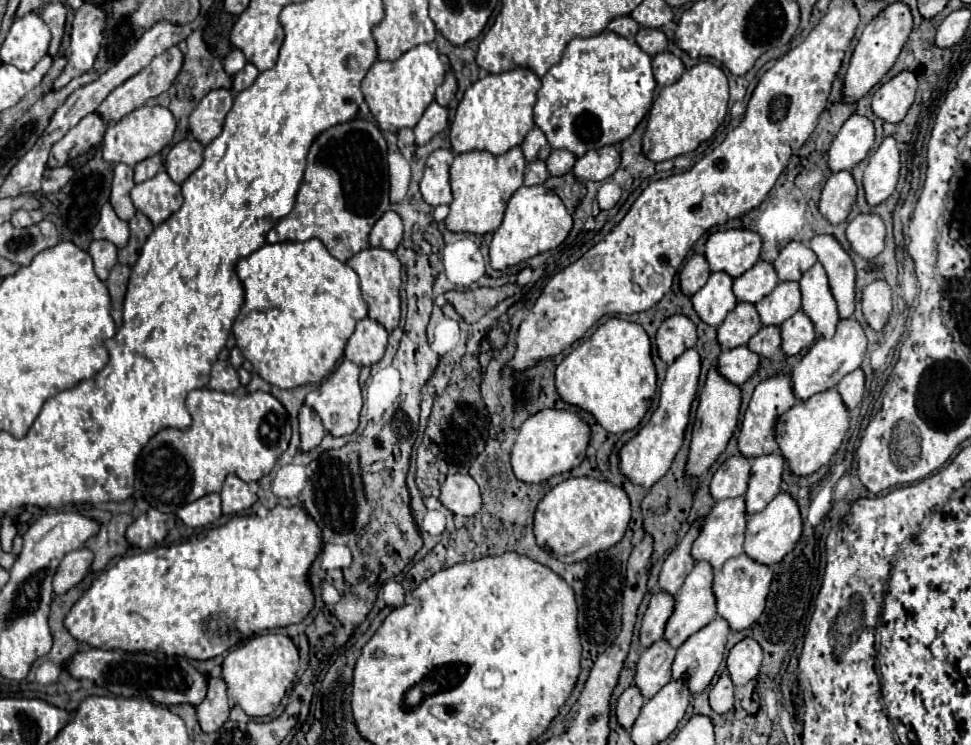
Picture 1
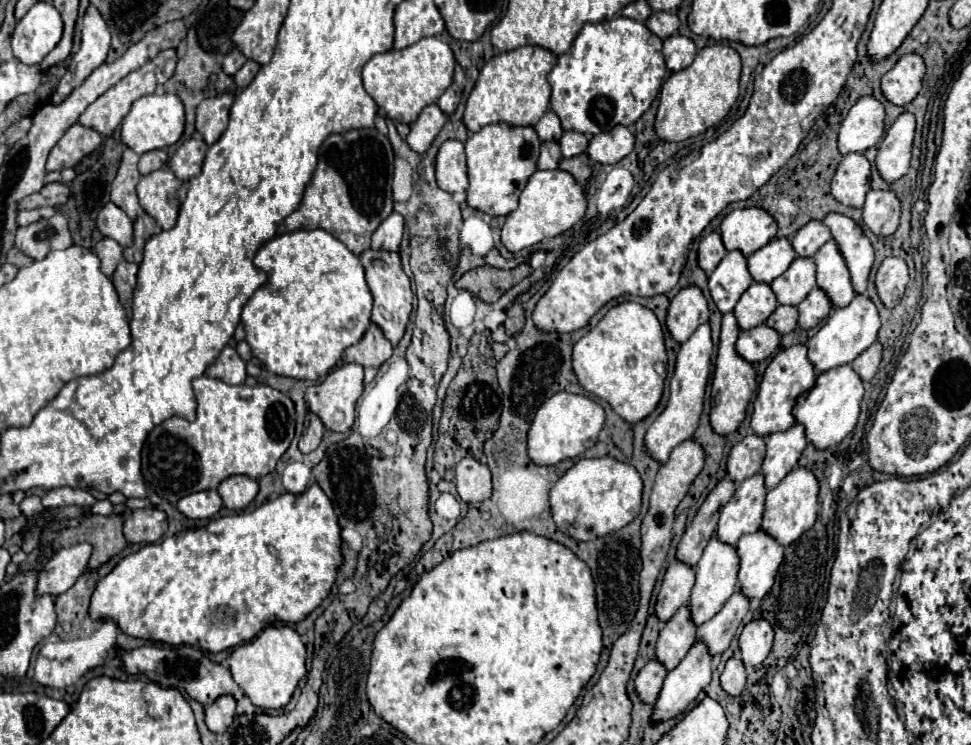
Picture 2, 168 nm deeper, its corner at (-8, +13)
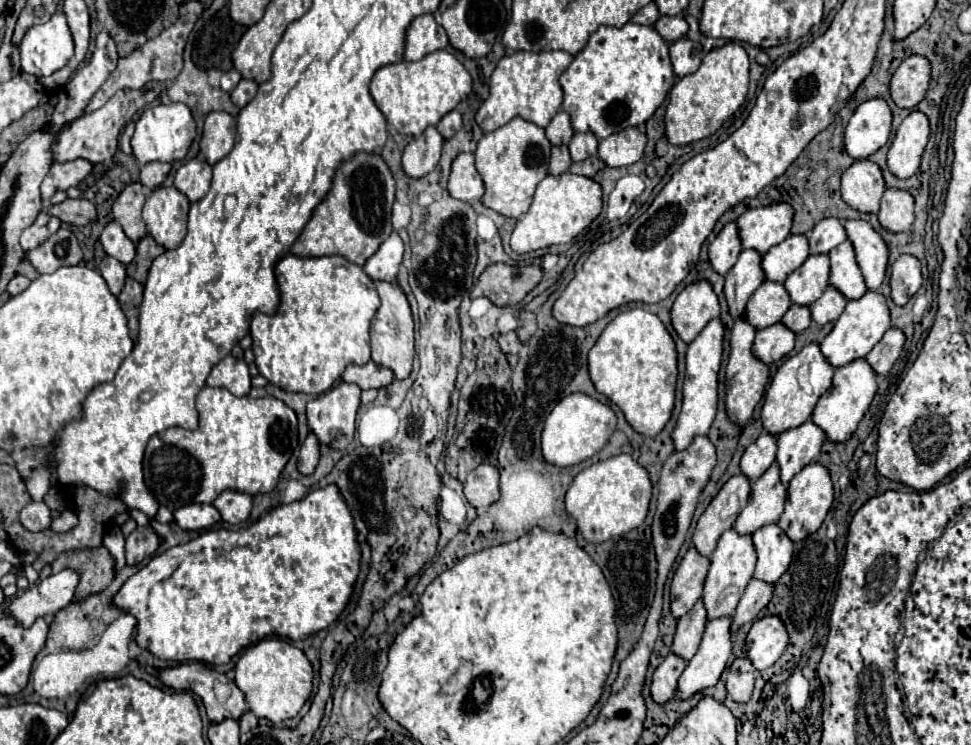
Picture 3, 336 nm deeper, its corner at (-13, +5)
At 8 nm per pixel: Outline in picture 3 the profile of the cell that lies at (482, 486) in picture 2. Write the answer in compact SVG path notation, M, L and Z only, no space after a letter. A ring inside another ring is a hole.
M489 463L473 469L465 479L465 499L473 507L487 507L500 499L499 468Z

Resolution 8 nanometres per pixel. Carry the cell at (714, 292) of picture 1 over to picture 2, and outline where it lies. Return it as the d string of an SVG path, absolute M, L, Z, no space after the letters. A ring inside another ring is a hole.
M726 253L708 277L708 289L720 313L734 311L734 305L750 285L752 277L746 267L746 257L740 257L740 253Z

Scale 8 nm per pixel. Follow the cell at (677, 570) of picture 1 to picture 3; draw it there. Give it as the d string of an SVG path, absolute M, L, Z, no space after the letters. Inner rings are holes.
M741 473L733 475L713 497L705 513L699 517L693 533L693 547L701 555L709 557L715 551L719 537L733 527L737 515L747 505L749 493L751 493L751 481Z

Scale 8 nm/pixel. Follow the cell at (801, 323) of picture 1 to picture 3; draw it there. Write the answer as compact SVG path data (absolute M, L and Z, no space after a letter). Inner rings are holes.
M829 285L825 293L811 305L811 317L815 323L825 325L829 321L835 321L843 313L845 305L847 305L847 297Z

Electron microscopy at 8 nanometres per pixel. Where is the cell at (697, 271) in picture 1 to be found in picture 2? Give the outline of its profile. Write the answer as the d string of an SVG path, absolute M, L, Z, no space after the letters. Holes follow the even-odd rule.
M710 233L706 235L702 241L700 241L700 247L698 247L698 267L704 271L704 273L712 273L716 269L716 265L722 261L722 257L726 255L726 249L720 241L720 235L718 233Z

